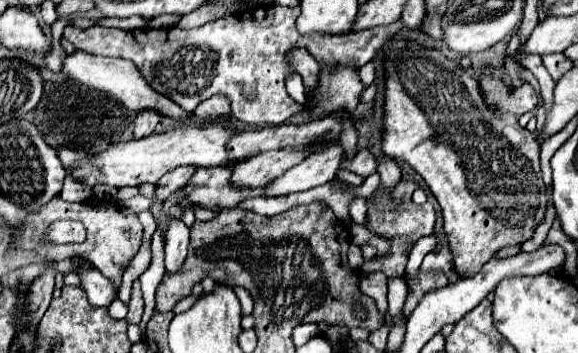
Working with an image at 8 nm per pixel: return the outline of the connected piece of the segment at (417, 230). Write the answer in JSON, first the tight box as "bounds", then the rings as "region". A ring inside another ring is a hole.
{"bounds":[362,179,436,277],"region":[[[402,179],[399,184],[392,189],[392,198],[398,201],[396,207],[391,207],[388,211],[368,211],[368,225],[370,225],[370,231],[372,233],[378,233],[380,237],[388,237],[392,239],[392,249],[390,249],[390,255],[384,257],[384,259],[378,259],[374,257],[372,261],[366,261],[362,271],[364,273],[374,273],[374,271],[384,271],[388,277],[402,277],[404,275],[404,267],[406,267],[406,261],[408,261],[408,255],[406,255],[406,249],[410,243],[418,241],[420,237],[426,237],[432,233],[434,229],[434,223],[436,223],[436,211],[429,202],[424,205],[415,205],[409,200],[409,192],[411,188],[414,188],[413,182]]]}

